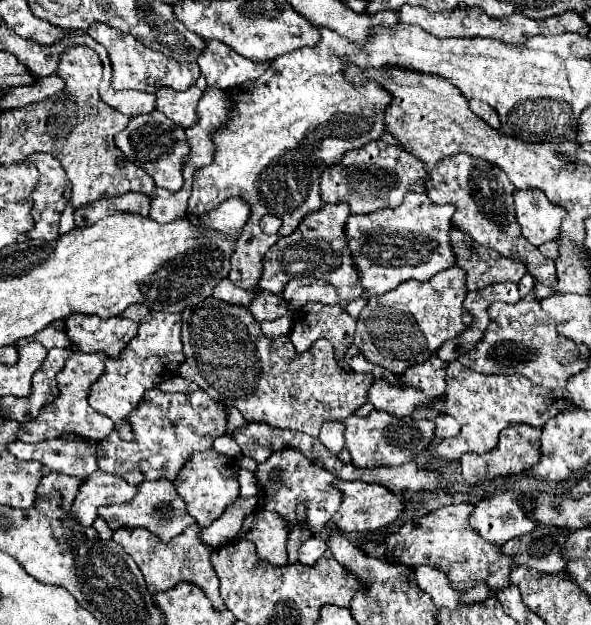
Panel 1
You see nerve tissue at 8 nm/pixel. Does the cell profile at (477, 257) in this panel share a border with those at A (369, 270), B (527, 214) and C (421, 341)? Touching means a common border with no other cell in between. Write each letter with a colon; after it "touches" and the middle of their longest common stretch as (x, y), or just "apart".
A: touches (452, 246)
B: apart
C: touches (465, 274)

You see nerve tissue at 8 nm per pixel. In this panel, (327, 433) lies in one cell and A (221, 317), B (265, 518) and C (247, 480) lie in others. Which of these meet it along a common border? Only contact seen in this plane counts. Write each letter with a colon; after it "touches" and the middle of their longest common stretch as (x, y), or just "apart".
A: touches (326, 420)
B: apart
C: apart

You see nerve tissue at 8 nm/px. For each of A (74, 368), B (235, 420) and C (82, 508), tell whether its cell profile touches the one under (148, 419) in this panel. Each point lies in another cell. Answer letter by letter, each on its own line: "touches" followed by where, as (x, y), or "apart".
A: touches (107, 435)
B: touches (226, 419)
C: touches (118, 476)

